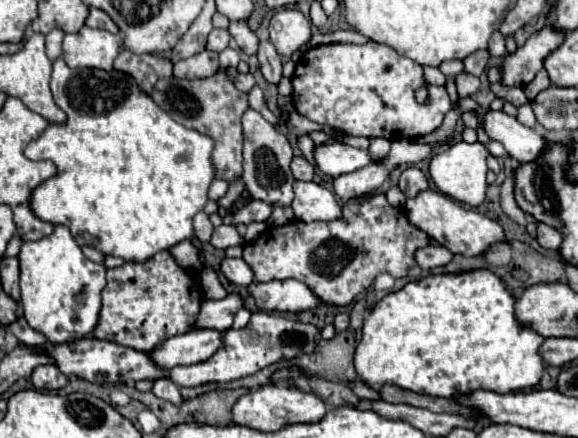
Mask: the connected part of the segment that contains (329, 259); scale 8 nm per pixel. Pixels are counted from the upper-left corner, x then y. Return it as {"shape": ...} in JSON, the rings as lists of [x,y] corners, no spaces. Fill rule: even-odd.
{"shape":[[[374,194],[346,202],[342,206],[342,218],[338,220],[294,220],[268,228],[244,246],[244,260],[254,270],[258,282],[296,278],[308,284],[322,302],[346,306],[370,288],[378,274],[388,272],[394,278],[406,276],[406,272],[416,266],[414,252],[426,244],[428,236],[408,222],[404,210],[390,206],[386,194]]]}

